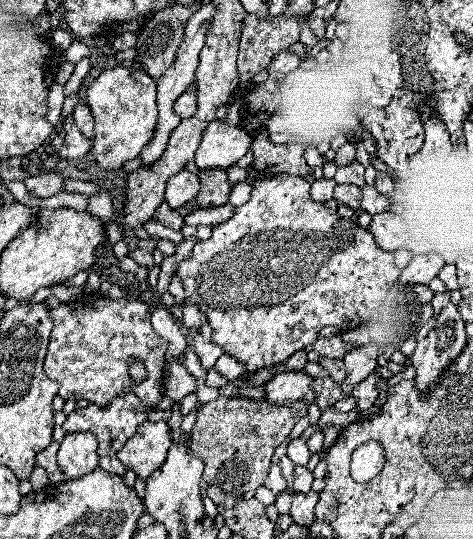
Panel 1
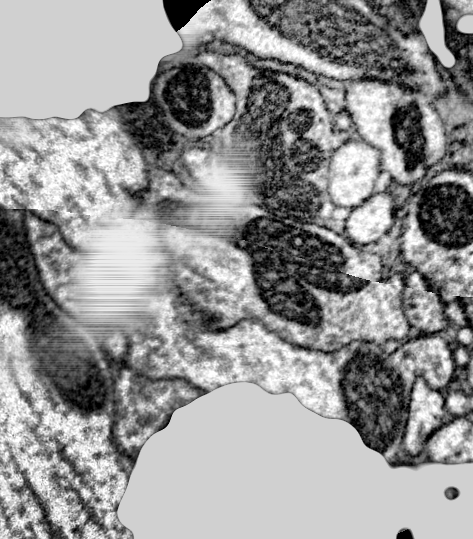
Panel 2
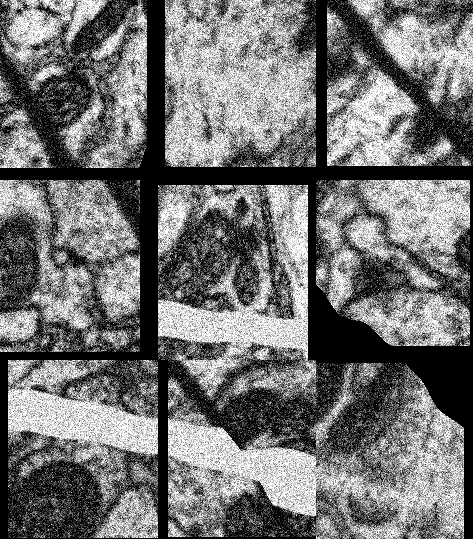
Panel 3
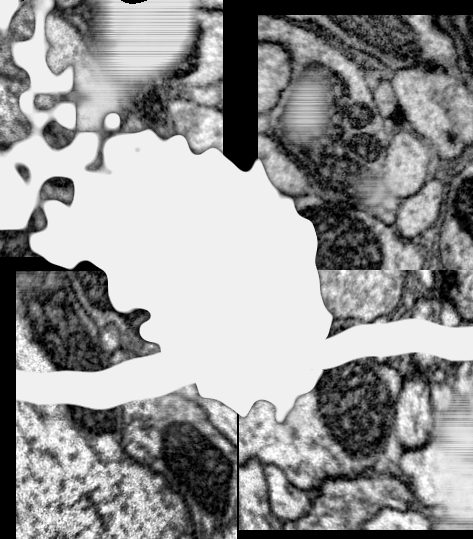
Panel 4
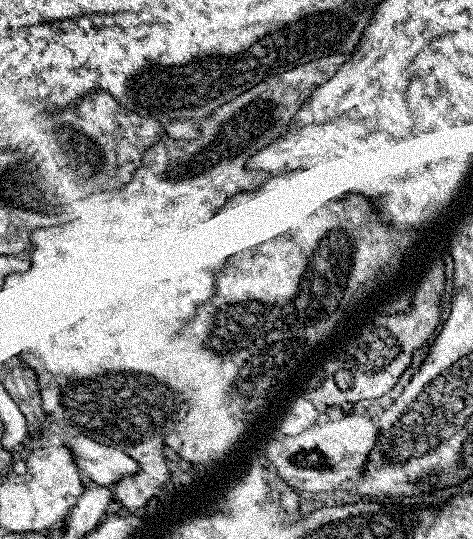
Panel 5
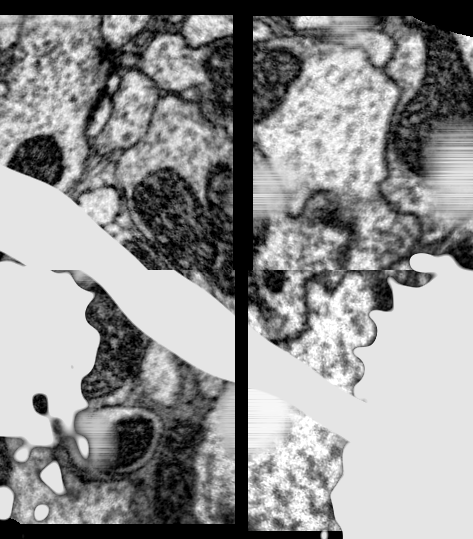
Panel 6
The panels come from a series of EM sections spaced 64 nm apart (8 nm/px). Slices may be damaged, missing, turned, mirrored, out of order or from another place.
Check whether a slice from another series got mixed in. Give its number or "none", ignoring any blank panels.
1

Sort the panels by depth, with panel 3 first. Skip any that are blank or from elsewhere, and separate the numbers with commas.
3, 6, 2, 5, 4

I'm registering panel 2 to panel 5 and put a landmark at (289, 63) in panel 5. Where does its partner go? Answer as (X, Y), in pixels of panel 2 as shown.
(32, 270)

